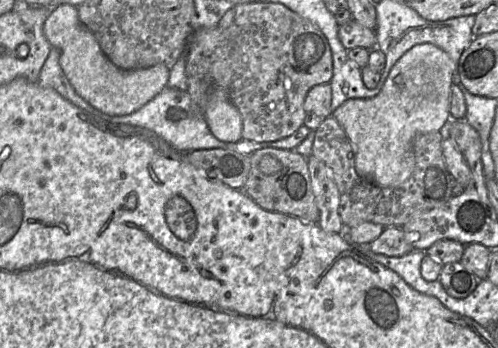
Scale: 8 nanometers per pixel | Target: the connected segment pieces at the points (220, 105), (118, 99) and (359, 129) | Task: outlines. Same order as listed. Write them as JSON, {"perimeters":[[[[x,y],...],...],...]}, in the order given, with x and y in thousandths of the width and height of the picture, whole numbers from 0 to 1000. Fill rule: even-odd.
{"perimeters":[[[[432,253],[410,322],[424,382],[446,408],[486,399],[486,339],[476,307],[444,253]]],[[[120,11],[102,26],[102,37],[88,66],[86,95],[102,132],[120,147],[120,190],[153,267],[211,330],[255,330],[281,313],[317,273],[339,230],[341,198],[323,181],[265,201],[233,193],[209,155],[189,98],[161,60],[155,17]]],[[[849,124],[849,126],[839,126],[829,132],[823,144],[819,144],[795,181],[793,187],[787,193],[775,236],[767,253],[767,259],[749,282],[707,282],[707,284],[699,284],[695,287],[685,305],[681,305],[673,319],[669,319],[667,330],[669,336],[679,348],[679,353],[685,359],[685,365],[691,371],[697,394],[701,397],[703,408],[707,411],[709,422],[713,425],[713,480],[715,480],[715,491],[717,497],[735,520],[761,534],[761,537],[791,537],[791,534],[799,534],[805,526],[809,526],[811,520],[815,520],[819,514],[819,509],[825,503],[831,474],[833,474],[833,451],[831,451],[831,437],[829,437],[829,405],[833,399],[833,394],[839,385],[845,382],[859,382],[859,379],[880,379],[880,376],[892,376],[892,391],[894,391],[894,371],[900,362],[904,348],[910,348],[904,339],[904,293],[906,293],[906,250],[910,241],[910,216],[912,210],[920,204],[920,184],[914,184],[908,170],[904,167],[904,161],[890,147],[886,138],[863,126],[863,124]]]]}

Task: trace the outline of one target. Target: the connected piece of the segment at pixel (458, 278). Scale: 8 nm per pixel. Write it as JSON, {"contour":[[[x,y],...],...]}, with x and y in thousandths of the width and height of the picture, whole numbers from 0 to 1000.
{"contour":[[[924,753],[890,761],[882,807],[894,836],[918,859],[940,853],[962,816],[960,799]]]}

